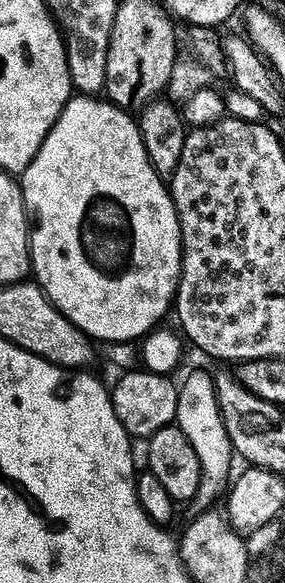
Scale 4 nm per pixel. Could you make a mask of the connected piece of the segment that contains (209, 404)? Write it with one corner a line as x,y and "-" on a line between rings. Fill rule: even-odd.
194,370
187,376
185,382
181,383
175,423
194,448
201,464
201,482
196,496
190,504
190,507
192,507
191,513
198,515
211,511
215,507
214,501
220,496
222,498
227,491
231,479
232,460
236,458
234,446
231,444
231,436
220,410
212,372

